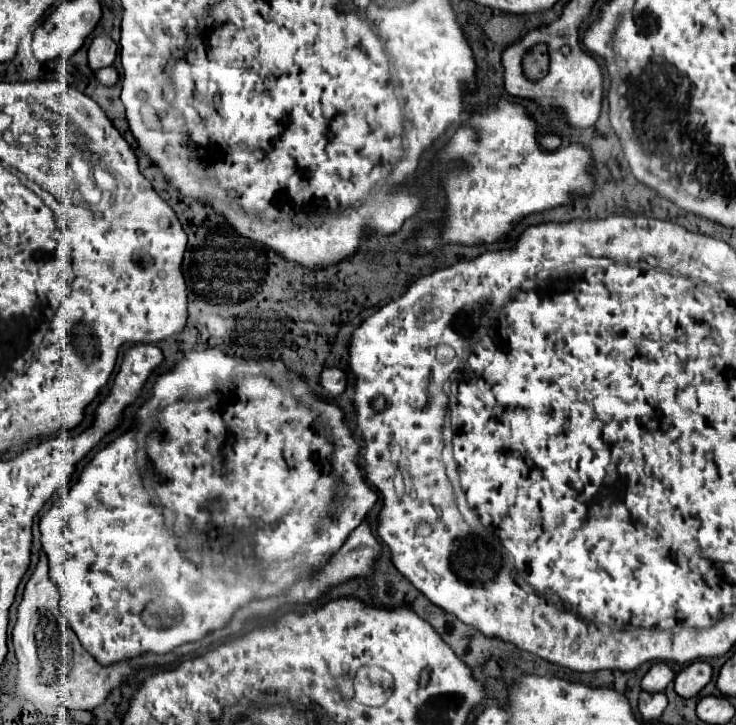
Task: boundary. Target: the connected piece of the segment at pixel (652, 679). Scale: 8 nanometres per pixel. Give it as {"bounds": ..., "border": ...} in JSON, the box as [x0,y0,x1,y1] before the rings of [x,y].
{"bounds":[641,663,675,693],"border":[[[655,663],[643,677],[641,681],[641,689],[647,693],[661,693],[665,691],[665,687],[673,681],[675,673],[671,669],[671,665],[665,663]]]}

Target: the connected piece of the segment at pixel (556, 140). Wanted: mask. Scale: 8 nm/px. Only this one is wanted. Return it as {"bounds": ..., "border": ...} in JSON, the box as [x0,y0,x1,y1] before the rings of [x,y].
{"bounds":[539,133,563,151],"border":[[[541,133],[539,135],[539,145],[543,147],[543,149],[547,149],[547,151],[553,151],[553,149],[557,149],[559,145],[561,145],[561,141],[563,141],[563,137],[559,135],[559,133]]]}

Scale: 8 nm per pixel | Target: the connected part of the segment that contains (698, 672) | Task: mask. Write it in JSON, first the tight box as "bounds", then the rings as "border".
{"bounds":[675,661,713,699],"border":[[[695,661],[683,667],[675,677],[675,693],[683,699],[697,697],[699,691],[711,681],[713,667],[707,661]]]}

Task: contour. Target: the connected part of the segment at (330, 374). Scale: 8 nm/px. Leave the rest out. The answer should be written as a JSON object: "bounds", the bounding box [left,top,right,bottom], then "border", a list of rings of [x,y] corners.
{"bounds":[319,367,347,397],"border":[[[335,367],[323,369],[323,373],[319,377],[319,385],[327,397],[341,395],[345,391],[345,385],[347,385],[347,375],[345,375],[345,371],[335,369]]]}

